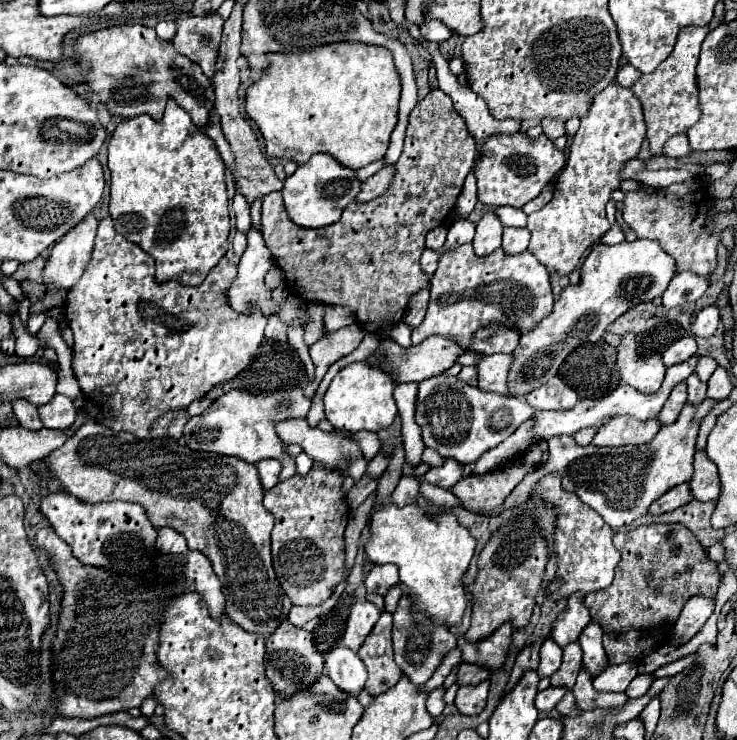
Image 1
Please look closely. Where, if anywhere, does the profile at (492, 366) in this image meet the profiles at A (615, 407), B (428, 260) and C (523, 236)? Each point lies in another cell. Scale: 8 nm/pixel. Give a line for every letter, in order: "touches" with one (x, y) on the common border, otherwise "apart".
A: apart
B: apart
C: apart

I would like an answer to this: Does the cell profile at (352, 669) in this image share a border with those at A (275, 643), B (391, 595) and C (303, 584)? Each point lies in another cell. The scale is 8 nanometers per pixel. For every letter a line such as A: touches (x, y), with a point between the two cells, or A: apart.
A: touches (323, 662)
B: apart
C: apart

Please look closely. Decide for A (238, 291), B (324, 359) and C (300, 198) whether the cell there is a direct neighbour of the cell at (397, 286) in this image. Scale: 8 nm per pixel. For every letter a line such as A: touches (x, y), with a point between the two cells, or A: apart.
A: touches (267, 246)
B: touches (360, 326)
C: touches (309, 227)

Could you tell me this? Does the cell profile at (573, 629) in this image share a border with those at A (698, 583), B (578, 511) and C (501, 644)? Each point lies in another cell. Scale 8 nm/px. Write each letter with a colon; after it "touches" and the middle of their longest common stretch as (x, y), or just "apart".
A: touches (587, 608)
B: touches (576, 593)
C: apart

